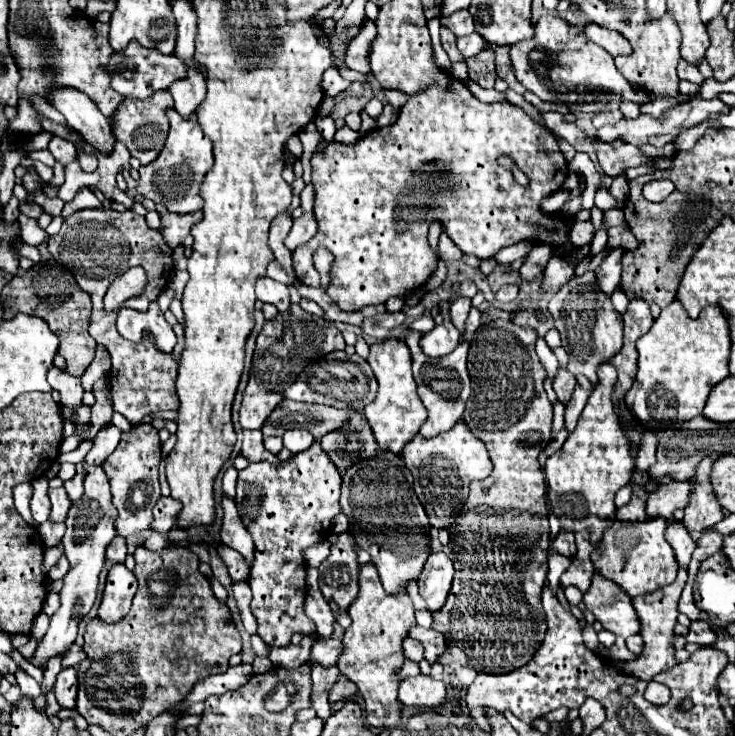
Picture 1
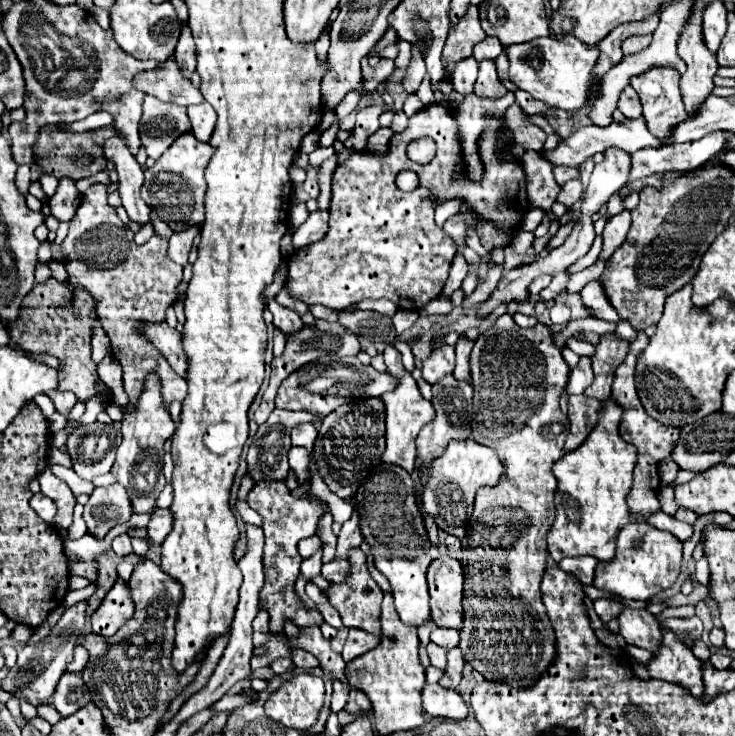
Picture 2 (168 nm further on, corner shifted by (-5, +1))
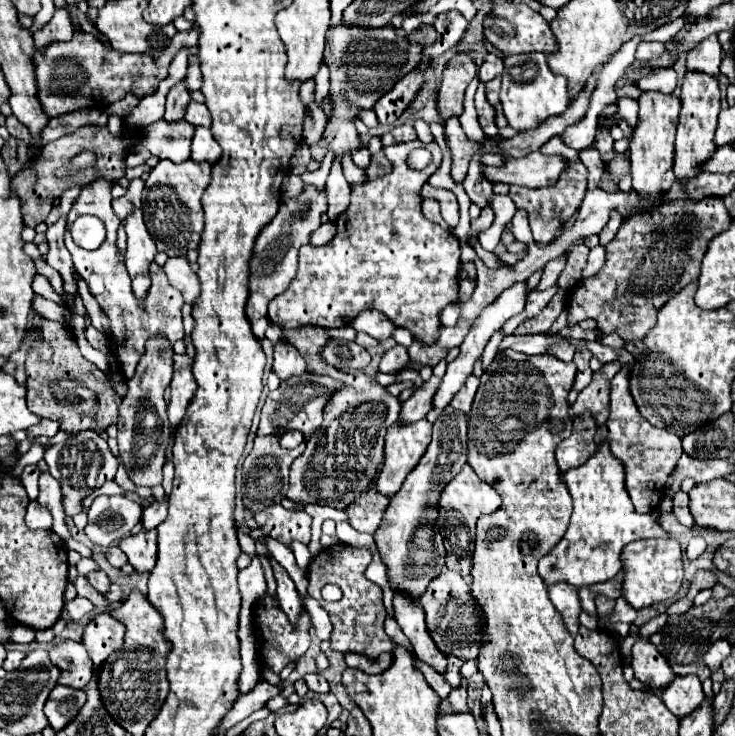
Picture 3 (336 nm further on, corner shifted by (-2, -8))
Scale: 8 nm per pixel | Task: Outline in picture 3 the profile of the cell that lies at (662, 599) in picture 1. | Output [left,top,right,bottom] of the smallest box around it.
[661,675,705,719]

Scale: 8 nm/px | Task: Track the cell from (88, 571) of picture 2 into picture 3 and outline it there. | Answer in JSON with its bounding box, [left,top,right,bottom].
[87,571,109,595]

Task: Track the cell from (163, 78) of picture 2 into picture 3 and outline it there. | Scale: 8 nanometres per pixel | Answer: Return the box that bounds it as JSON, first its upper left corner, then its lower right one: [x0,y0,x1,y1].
[185,101,211,127]

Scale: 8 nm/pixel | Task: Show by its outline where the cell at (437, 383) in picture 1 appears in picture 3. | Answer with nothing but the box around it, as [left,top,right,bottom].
[375,407,467,599]

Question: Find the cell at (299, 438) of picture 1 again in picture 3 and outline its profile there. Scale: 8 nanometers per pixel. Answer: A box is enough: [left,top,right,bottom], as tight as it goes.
[281,431,303,449]

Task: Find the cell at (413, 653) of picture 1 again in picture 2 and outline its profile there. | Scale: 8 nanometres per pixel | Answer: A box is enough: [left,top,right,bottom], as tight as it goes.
[426,642,446,670]

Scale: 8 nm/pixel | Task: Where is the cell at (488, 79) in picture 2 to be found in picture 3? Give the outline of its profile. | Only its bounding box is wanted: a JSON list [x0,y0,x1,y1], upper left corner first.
[475,83,497,137]

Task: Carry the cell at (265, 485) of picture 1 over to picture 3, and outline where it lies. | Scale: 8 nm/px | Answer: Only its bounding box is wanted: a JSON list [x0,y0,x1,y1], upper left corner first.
[255,505,311,545]

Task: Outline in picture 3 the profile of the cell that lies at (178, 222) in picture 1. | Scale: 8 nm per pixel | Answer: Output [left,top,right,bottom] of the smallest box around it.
[165,255,199,305]

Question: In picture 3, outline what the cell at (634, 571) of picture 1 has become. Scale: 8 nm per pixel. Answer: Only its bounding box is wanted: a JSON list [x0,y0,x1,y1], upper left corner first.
[623,539,683,609]

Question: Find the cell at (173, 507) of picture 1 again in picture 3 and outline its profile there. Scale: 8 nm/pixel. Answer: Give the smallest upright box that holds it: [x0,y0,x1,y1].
[119,531,157,573]

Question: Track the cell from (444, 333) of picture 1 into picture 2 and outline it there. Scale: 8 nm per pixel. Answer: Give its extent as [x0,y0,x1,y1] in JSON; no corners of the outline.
[422,344,454,384]

